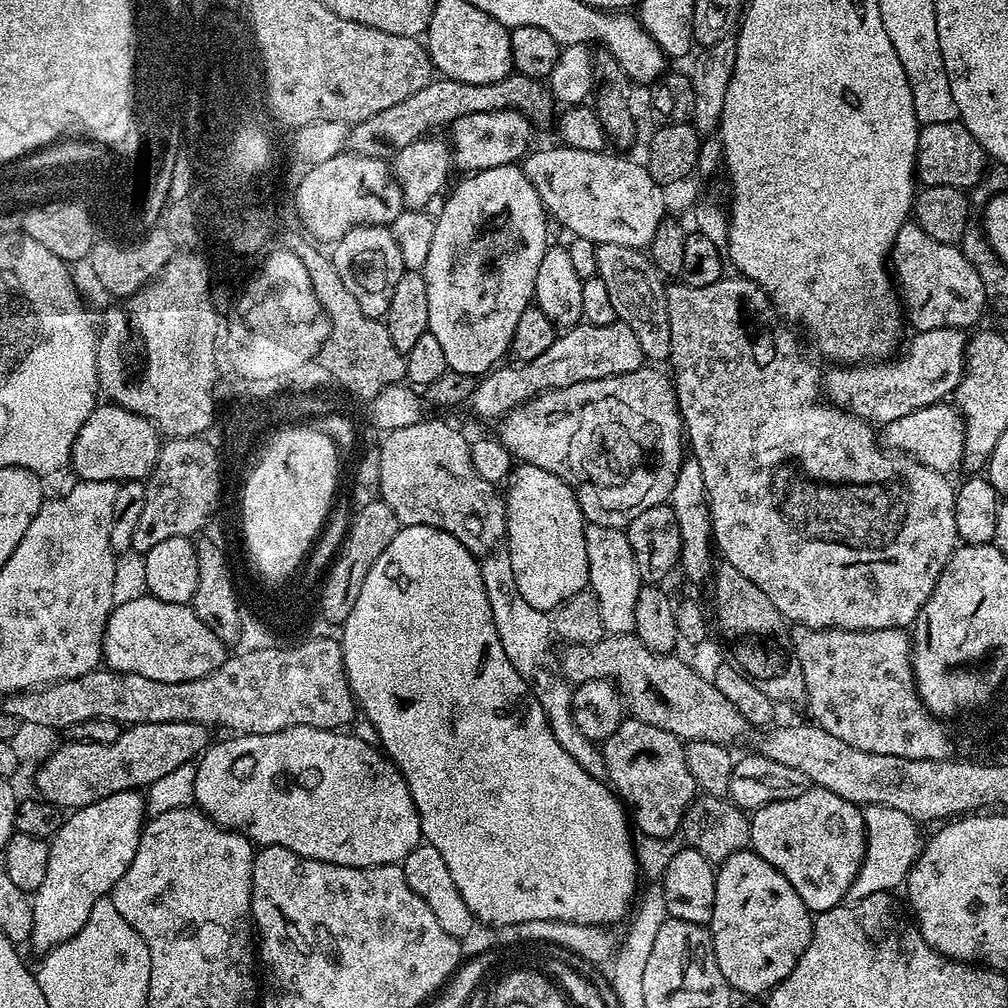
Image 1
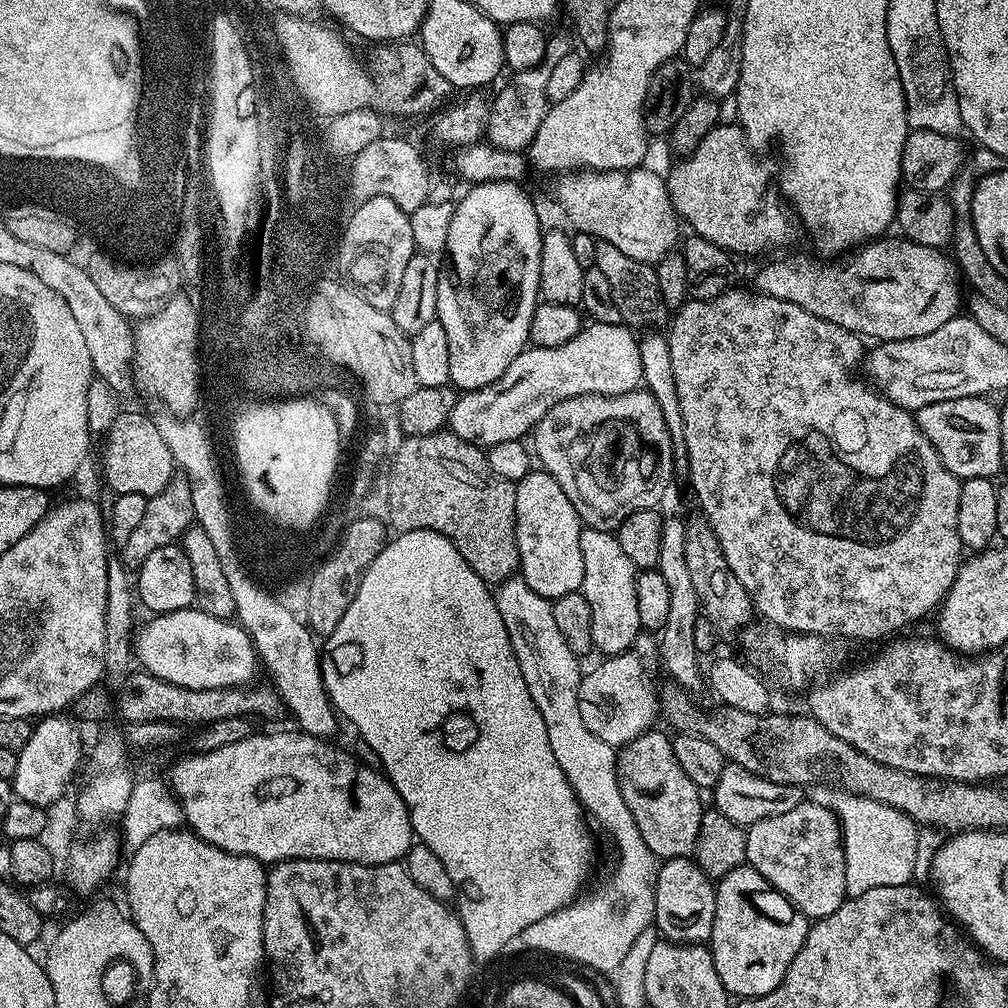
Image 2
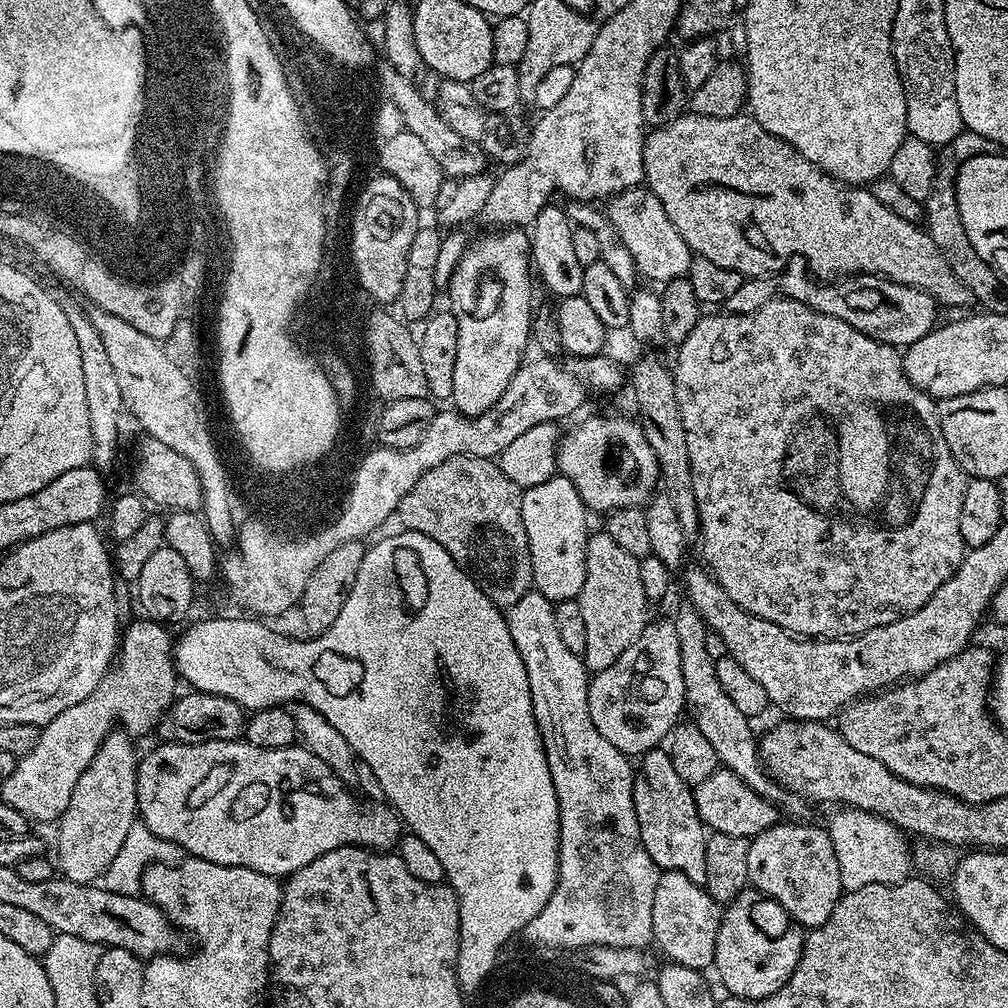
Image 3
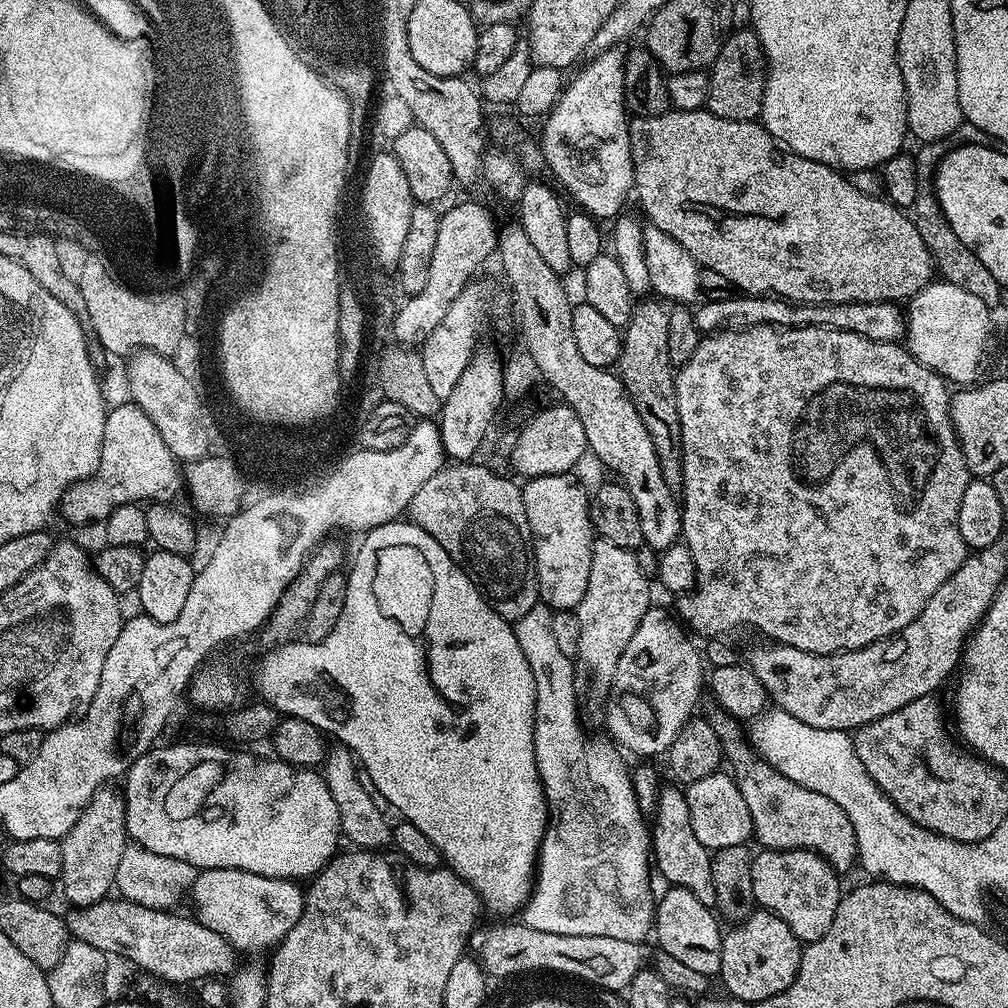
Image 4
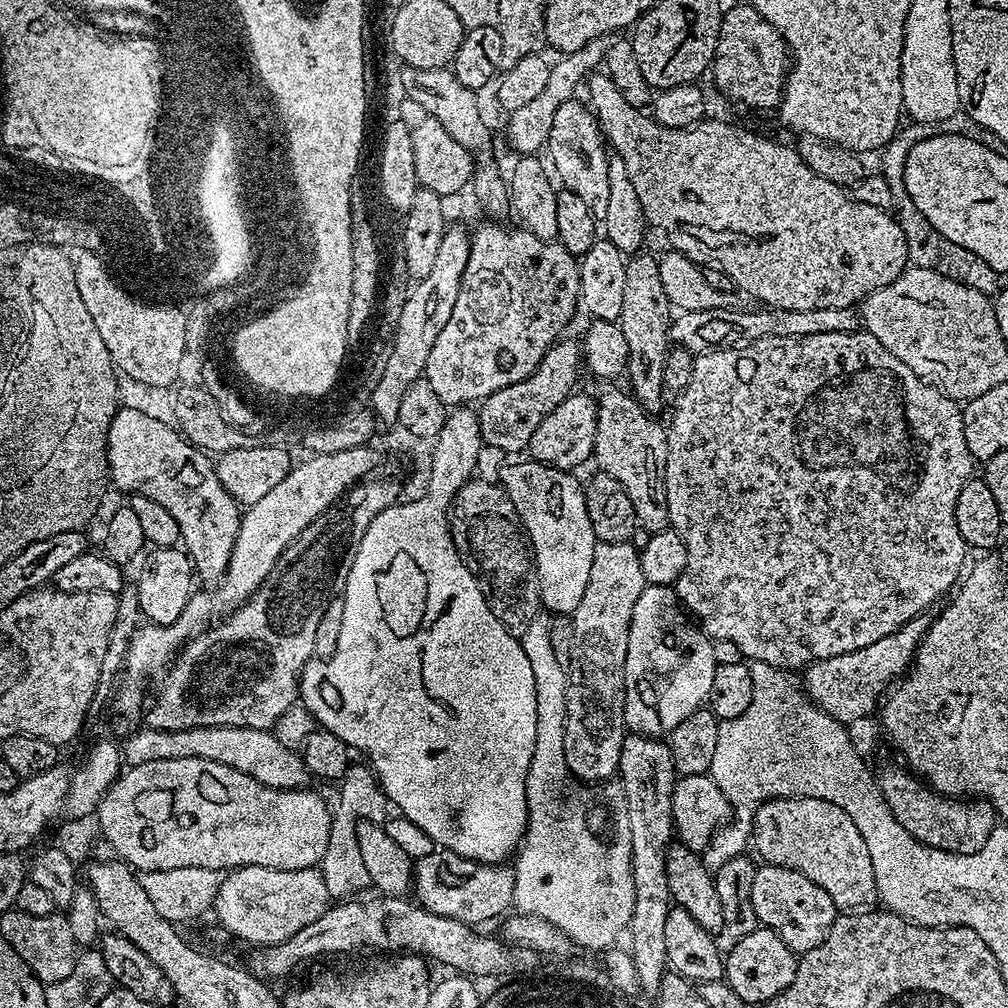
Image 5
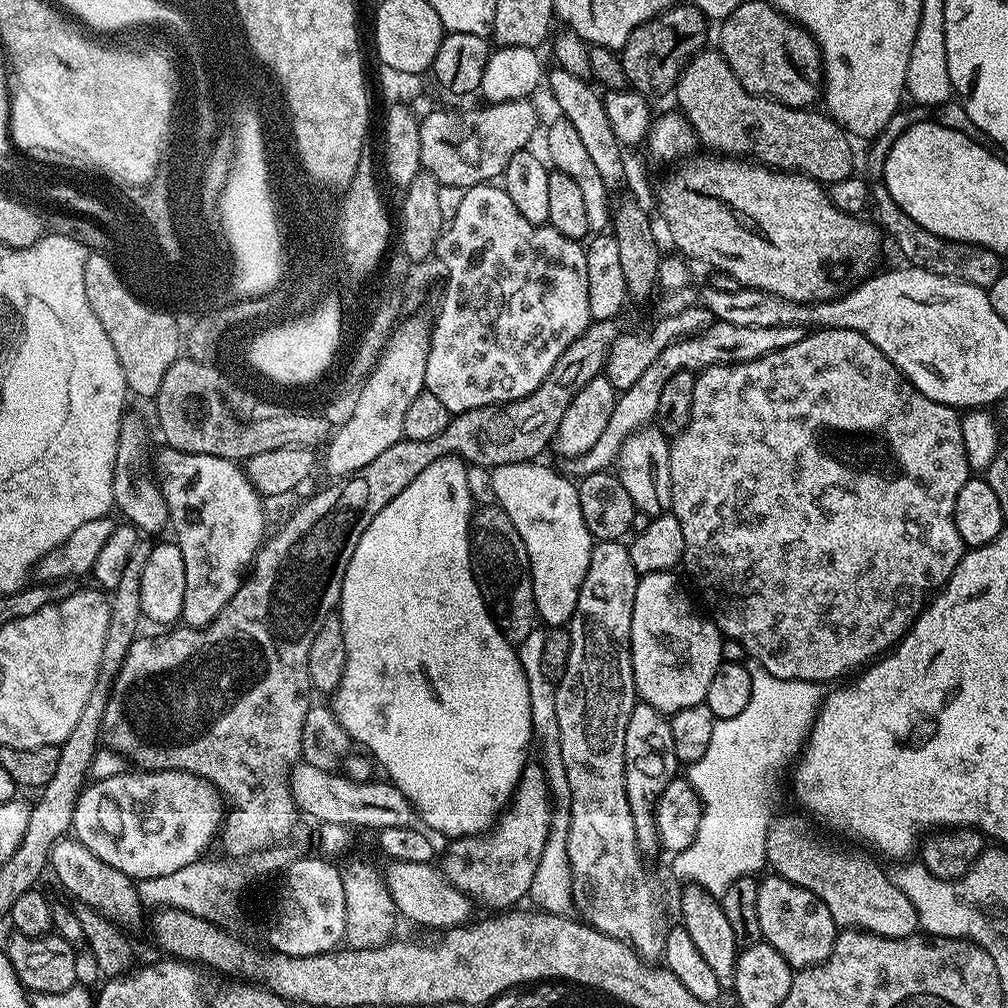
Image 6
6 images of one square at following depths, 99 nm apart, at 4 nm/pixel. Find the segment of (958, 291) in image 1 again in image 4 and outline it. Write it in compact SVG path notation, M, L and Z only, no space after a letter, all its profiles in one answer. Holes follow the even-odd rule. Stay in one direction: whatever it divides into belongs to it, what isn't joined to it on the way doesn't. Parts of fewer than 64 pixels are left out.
M732 294L725 300L707 300L697 303L692 312L693 322L697 329L704 334L715 334L721 330L739 330L754 324L780 324L781 321L788 326L801 324L819 324L826 328L841 328L847 332L857 332L863 336L869 336L872 340L892 342L897 339L896 335L902 332L902 312L895 303L877 302L875 304L822 304L819 306L793 306L791 303L777 303L770 296L749 296L747 294Z

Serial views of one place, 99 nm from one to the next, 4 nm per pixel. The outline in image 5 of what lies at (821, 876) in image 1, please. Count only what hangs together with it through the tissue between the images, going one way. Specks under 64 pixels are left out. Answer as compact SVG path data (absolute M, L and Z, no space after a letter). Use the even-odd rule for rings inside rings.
M761 863L757 867L750 902L754 902L757 921L774 930L790 951L797 954L814 950L814 946L822 943L838 915L835 902L818 882L812 882L798 870L777 864Z

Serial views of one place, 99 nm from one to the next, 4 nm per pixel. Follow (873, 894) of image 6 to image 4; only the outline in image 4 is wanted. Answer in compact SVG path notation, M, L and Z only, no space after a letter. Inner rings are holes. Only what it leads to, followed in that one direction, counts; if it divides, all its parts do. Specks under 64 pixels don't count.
M755 763L740 764L734 771L736 784L750 810L755 839L760 839L764 843L761 845L768 850L805 848L807 852L816 852L837 874L845 874L857 867L856 835L846 810L842 810L834 798L803 788L768 764Z

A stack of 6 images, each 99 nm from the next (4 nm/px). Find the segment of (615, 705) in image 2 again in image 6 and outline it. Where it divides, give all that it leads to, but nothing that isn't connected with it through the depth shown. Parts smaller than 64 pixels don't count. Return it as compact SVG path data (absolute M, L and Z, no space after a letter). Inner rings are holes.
M675 571L643 573L634 594L632 615L632 669L636 694L643 703L665 714L704 703L714 670L718 670L723 661L725 640L715 619L696 616L676 575Z

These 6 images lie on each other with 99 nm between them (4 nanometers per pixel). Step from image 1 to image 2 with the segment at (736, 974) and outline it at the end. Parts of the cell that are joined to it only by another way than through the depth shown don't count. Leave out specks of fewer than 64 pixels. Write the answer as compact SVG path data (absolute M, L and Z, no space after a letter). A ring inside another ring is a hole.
M741 866L715 885L716 905L710 951L722 986L736 998L770 994L784 981L790 962L802 950L809 917L792 905L758 870Z

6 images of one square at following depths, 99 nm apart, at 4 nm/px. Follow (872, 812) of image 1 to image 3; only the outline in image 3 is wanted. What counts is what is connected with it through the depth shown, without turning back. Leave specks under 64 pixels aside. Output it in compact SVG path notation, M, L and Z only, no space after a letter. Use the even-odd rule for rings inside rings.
M845 807L826 824L826 830L834 843L839 866L839 882L844 892L853 892L870 885L896 885L911 875L912 858L905 833L888 820L859 808Z

